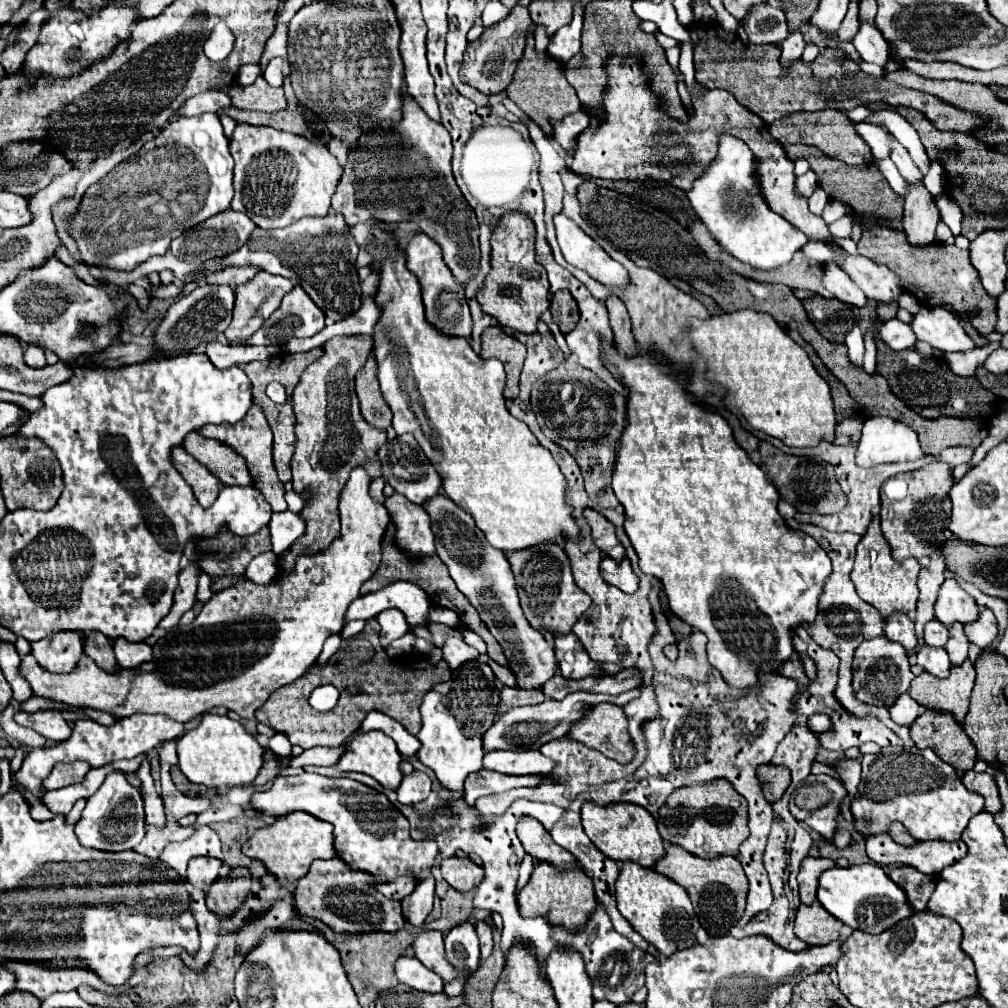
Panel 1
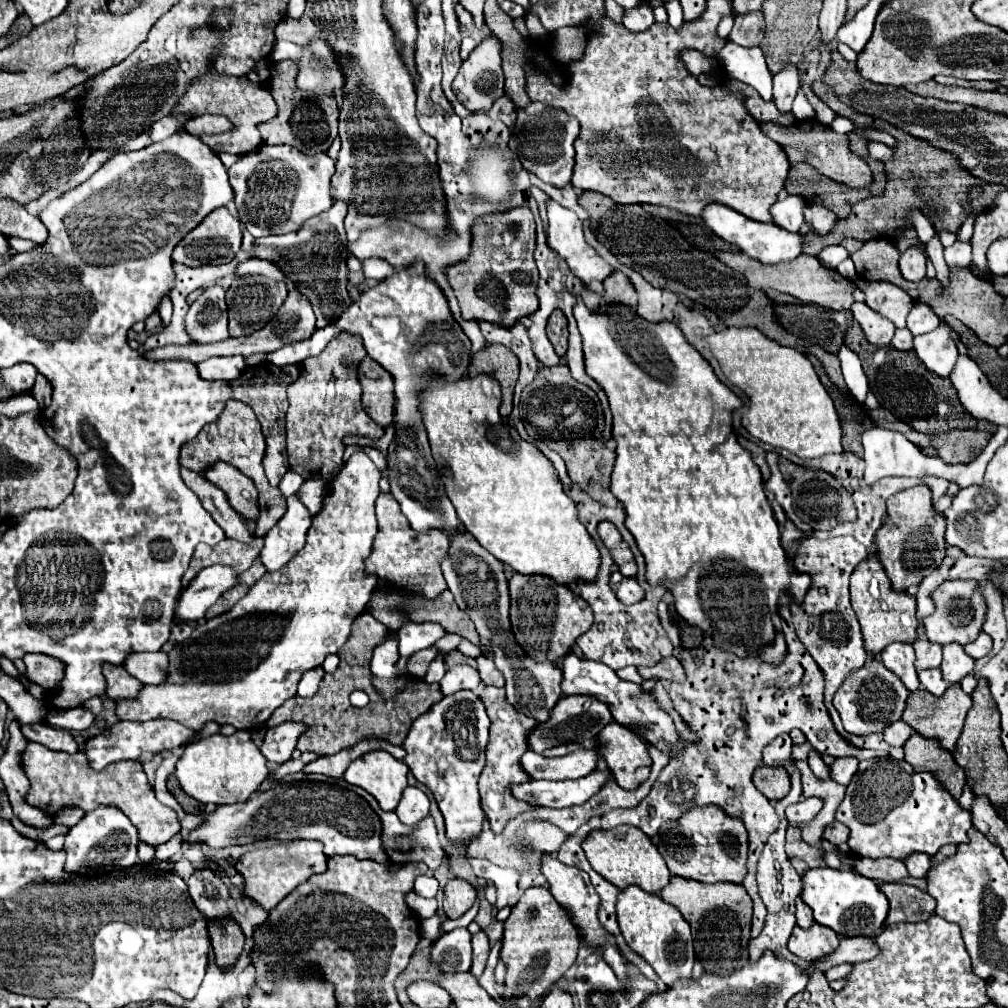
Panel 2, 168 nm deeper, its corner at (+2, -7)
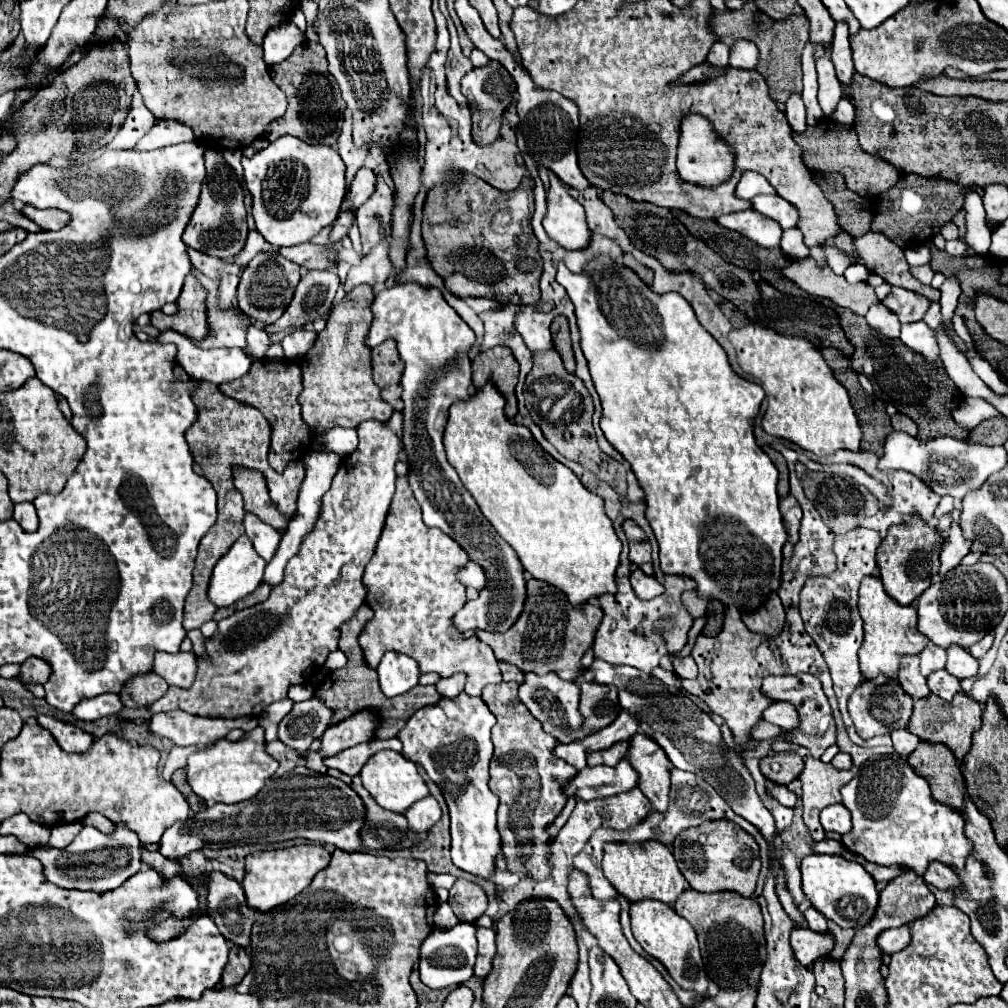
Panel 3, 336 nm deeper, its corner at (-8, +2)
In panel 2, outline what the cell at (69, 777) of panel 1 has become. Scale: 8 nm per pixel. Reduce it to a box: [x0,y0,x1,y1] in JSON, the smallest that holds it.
[21,741,181,847]

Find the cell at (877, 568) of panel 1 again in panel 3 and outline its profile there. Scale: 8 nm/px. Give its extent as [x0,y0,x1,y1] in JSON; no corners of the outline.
[859,576,929,680]

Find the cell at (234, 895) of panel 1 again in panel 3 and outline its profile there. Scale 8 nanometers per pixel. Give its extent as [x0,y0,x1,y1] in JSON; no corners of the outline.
[221,944,249,986]

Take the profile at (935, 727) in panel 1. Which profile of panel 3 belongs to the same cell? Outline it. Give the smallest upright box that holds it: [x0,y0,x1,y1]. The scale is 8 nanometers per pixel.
[909,740,965,808]

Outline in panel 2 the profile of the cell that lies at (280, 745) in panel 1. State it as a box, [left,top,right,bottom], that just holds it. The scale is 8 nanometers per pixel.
[261,723,307,765]

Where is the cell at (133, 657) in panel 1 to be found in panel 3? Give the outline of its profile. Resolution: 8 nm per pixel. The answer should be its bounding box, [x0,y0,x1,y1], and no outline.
[153,652,195,688]

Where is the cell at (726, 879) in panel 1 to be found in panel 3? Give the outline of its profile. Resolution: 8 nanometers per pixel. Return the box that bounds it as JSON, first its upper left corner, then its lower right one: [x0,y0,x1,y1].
[673,888,765,988]

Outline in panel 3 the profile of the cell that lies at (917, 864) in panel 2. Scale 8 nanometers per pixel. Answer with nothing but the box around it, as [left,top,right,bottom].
[923,862,959,890]

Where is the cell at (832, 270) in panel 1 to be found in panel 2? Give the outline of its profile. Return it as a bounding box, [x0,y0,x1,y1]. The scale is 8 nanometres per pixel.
[851,303,895,345]

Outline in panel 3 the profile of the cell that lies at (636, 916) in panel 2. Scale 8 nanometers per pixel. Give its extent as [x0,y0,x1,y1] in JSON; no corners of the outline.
[631,900,707,996]

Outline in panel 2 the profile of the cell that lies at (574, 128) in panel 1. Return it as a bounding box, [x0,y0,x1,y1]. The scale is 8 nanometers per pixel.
[509,103,579,187]

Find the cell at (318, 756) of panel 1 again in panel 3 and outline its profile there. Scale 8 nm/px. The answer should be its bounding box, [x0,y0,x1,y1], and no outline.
[323,738,401,776]

